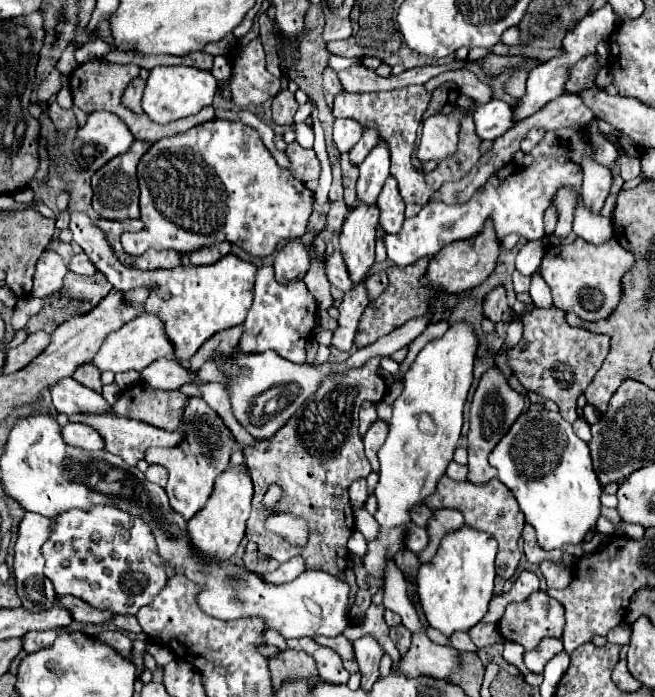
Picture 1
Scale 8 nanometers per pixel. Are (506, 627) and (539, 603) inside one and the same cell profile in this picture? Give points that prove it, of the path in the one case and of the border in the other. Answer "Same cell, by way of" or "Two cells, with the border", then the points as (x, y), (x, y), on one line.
Same cell, by way of (528, 615)

